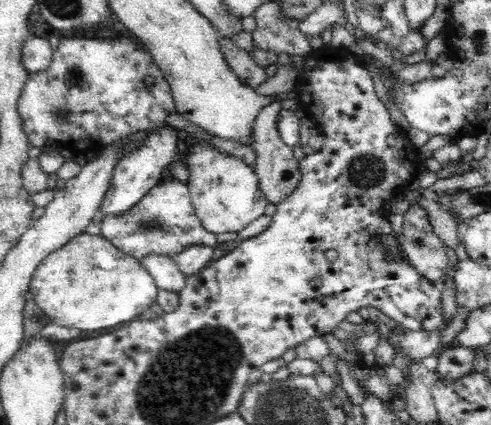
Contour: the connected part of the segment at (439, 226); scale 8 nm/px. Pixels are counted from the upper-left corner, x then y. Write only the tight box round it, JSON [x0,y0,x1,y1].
[414,196,460,249]

